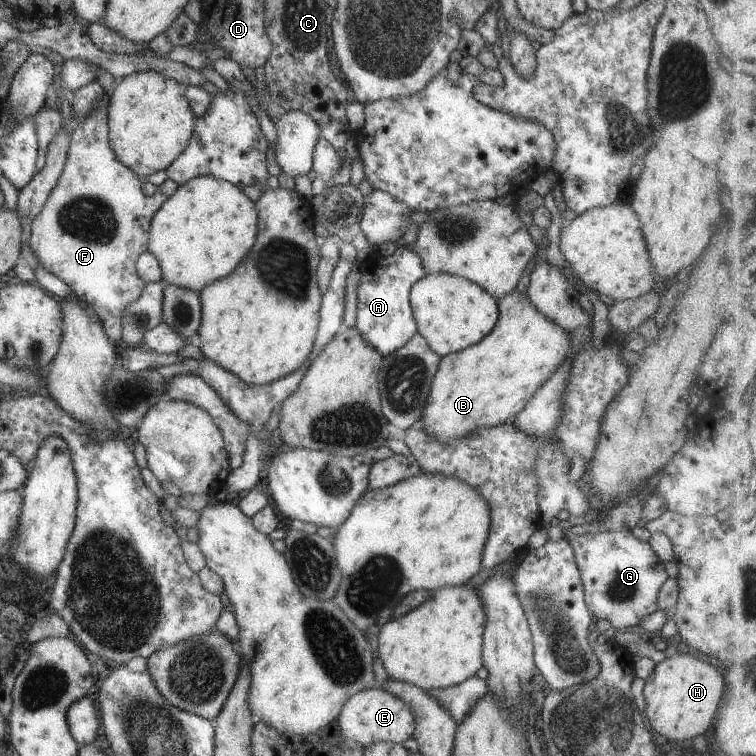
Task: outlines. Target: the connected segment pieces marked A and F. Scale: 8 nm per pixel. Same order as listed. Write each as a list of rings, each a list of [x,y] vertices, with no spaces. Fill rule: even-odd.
[[[397,246],[390,256],[373,254],[360,266],[359,272],[370,272],[381,278],[359,278],[356,287],[356,320],[354,326],[361,338],[382,357],[401,348],[413,335],[417,334],[416,322],[409,304],[411,285],[426,274],[419,255],[413,250]]]
[[[103,93],[93,102],[90,112],[83,119],[74,122],[62,174],[49,193],[43,208],[30,222],[27,245],[37,262],[49,274],[62,280],[81,302],[95,311],[109,342],[118,346],[120,314],[139,296],[144,287],[134,264],[137,257],[147,251],[150,219],[161,204],[175,192],[178,184],[166,178],[152,196],[147,197],[143,194],[141,178],[121,164],[109,146],[106,125],[108,99],[106,93]]]

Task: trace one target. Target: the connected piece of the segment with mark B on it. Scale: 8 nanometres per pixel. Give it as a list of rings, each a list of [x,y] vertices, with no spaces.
[[[515,289],[502,294],[497,300],[499,316],[491,332],[475,344],[440,357],[437,372],[433,375],[420,420],[429,439],[448,443],[466,438],[477,427],[494,427],[514,418],[529,402],[533,393],[545,382],[570,354],[570,334],[548,319],[534,307],[527,295]]]

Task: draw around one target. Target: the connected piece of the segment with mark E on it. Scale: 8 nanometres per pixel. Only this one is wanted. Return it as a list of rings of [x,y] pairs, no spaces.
[[[380,688],[363,689],[352,694],[338,714],[340,733],[365,747],[374,742],[400,743],[413,734],[414,716],[406,702]]]

